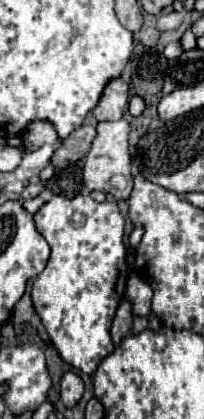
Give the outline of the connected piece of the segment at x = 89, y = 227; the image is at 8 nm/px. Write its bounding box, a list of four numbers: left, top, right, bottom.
[31,193,127,375]

